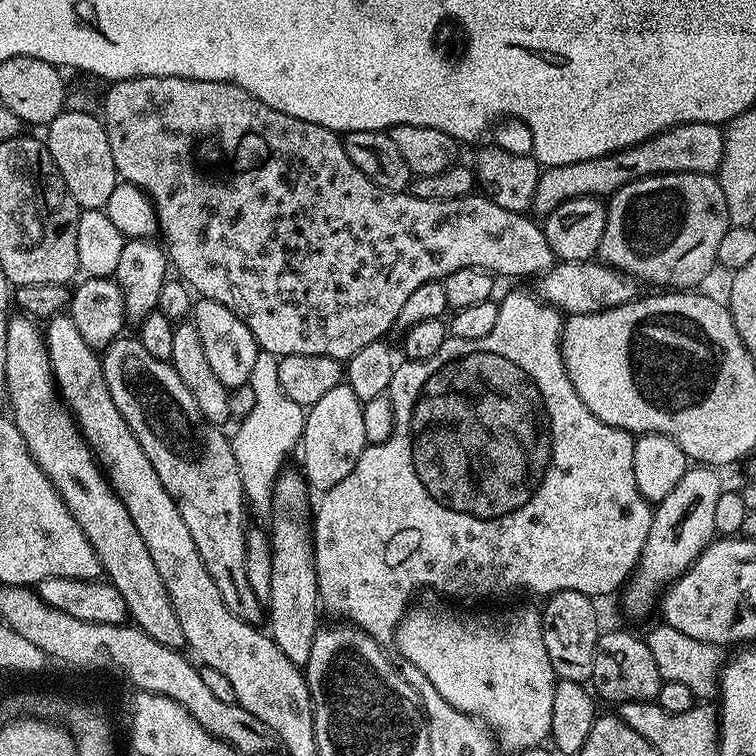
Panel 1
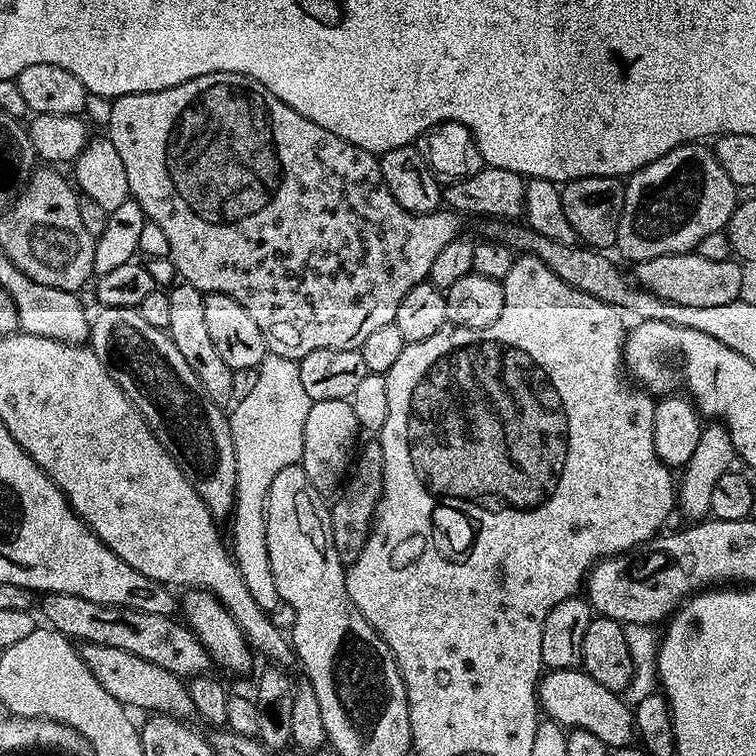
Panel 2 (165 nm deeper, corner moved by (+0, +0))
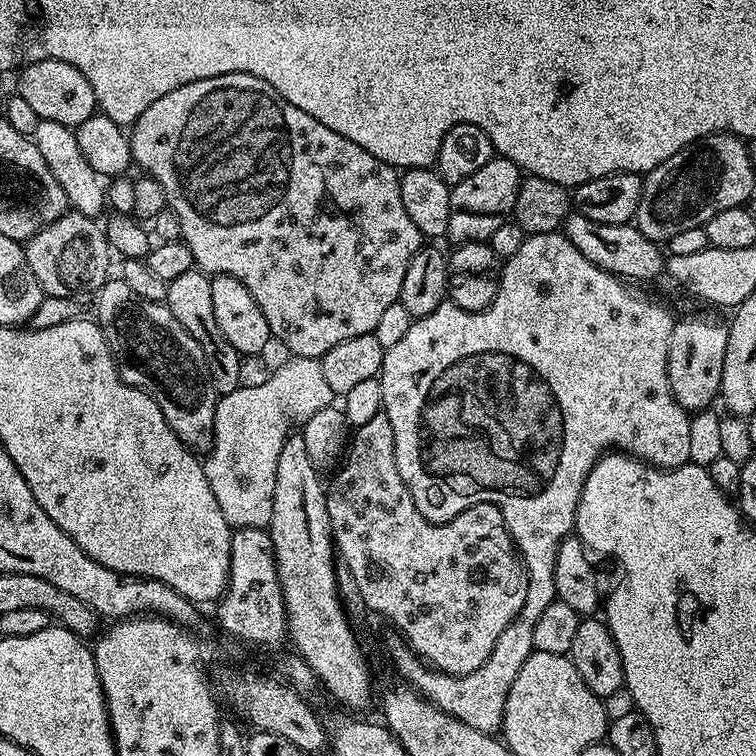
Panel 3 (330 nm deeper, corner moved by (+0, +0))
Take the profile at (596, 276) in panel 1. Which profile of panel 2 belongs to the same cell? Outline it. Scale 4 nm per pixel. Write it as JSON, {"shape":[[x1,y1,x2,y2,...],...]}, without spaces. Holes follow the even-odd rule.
{"shape":[[690,251,641,260,635,268,634,280,639,287,682,306,722,306,722,302,741,299,743,293,745,269,735,259,710,261]]}

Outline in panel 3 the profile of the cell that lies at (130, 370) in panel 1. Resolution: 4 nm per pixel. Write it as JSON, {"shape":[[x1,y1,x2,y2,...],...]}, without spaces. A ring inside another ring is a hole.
{"shape":[[110,278,102,285,95,300,94,316,100,329,104,331,112,357,116,359,116,369,120,371,120,377,130,386,150,394,150,398,158,402,166,422,170,422,170,430,178,434,178,438,188,449,197,454,207,453,214,438,214,414,218,393,212,385,202,346,198,346,198,342,190,338,182,322,178,322,178,318,174,318,174,314,168,309,167,303,138,298,138,294,134,294,134,290,130,290,130,286,126,286,124,280]]}

